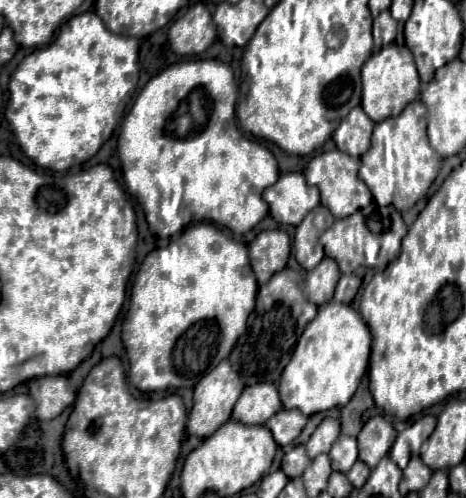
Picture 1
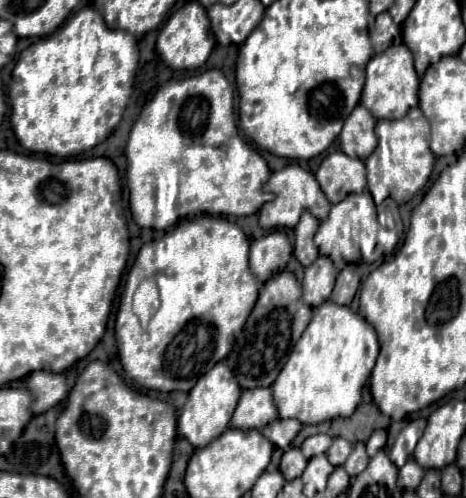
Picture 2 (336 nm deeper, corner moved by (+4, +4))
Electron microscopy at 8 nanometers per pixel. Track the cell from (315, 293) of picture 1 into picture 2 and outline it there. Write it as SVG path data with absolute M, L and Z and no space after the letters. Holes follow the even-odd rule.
M319 257L313 265L305 269L303 277L303 301L311 307L321 305L329 299L335 285L337 269L333 267L329 257Z

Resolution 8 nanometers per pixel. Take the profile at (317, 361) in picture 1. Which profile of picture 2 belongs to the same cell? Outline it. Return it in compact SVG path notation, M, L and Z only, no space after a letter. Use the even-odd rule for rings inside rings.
M325 301L313 309L313 319L295 343L289 361L271 385L281 419L299 419L303 425L317 425L335 417L349 417L361 401L363 389L379 353L377 335L371 323L345 305Z

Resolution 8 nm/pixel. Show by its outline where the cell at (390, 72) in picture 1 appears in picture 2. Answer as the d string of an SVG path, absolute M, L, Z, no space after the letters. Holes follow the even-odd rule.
M403 43L391 45L381 55L371 57L365 73L367 73L367 77L365 77L365 87L363 87L363 95L361 95L361 105L375 119L401 119L411 107L417 105L419 77L413 67L413 55Z

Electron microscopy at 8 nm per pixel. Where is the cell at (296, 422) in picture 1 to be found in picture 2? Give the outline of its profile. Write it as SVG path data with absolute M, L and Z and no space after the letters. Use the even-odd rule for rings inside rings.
M275 419L273 423L265 425L261 429L261 433L275 445L281 449L287 449L291 445L291 441L295 439L295 435L299 433L303 425L297 419Z

